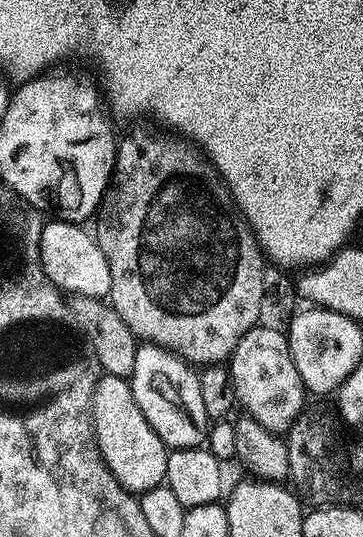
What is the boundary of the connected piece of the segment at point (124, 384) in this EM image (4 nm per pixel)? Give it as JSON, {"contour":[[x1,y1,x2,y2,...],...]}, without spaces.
{"contour":[[107,373,101,376,100,381,96,381,94,385,92,407,98,438,108,467,127,491,143,493,151,487,161,486,167,473,169,448,165,447,142,409,138,407,131,382,122,376]]}

